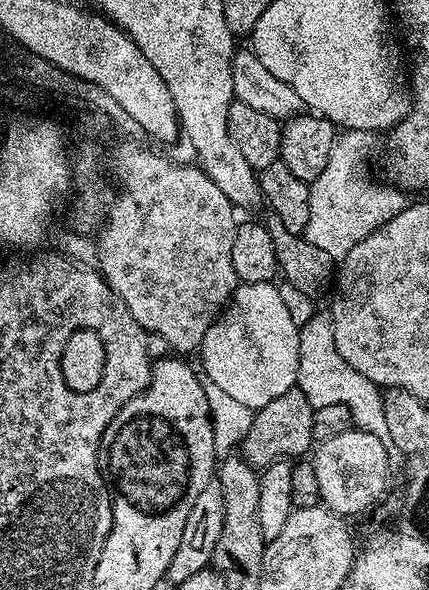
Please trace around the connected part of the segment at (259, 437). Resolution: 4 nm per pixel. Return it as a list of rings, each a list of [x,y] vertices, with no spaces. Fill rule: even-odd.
[[[298,387],[288,389],[282,395],[270,399],[266,407],[253,412],[253,422],[242,440],[242,456],[253,469],[262,471],[267,465],[285,459],[303,458],[307,454],[304,452],[313,448],[313,435],[314,409],[310,399],[306,399]]]

